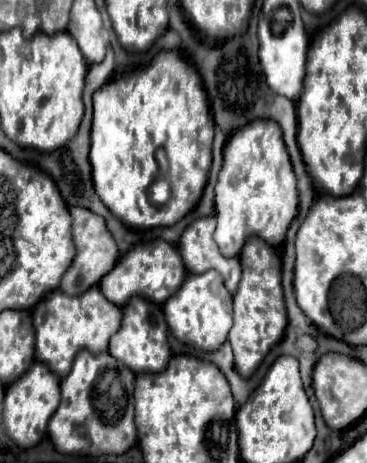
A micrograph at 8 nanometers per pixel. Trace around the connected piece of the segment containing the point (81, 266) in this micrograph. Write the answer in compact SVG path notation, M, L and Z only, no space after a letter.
M71 208L71 218L73 218L71 232L73 232L73 244L77 248L77 254L69 270L63 274L59 288L61 292L67 292L67 296L79 296L79 292L85 292L87 288L91 288L91 284L99 284L99 280L117 264L119 250L101 216L95 216L85 208Z

